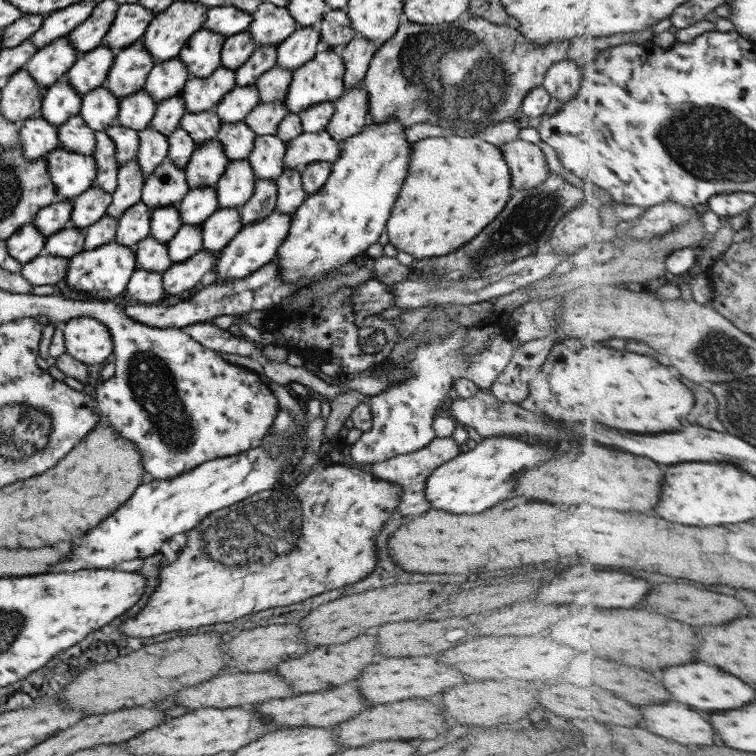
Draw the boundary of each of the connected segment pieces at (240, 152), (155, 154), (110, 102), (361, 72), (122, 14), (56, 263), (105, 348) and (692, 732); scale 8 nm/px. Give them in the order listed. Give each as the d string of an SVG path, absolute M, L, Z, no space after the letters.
M243 121L221 123L215 136L223 146L228 161L243 160L253 148L255 134Z
M151 126L137 131L137 136L139 146L135 159L145 179L161 162L166 160L168 142L165 135L159 134Z
M99 86L80 98L79 116L87 128L96 133L115 123L118 98L110 94L105 86Z
M357 36L347 42L341 52L341 60L344 64L342 88L347 91L361 83L364 78L369 61L378 45Z
M138 3L119 5L101 45L109 49L129 46L141 39L153 16Z
M38 254L19 269L21 278L27 280L31 286L54 285L65 278L69 258Z
M78 316L62 328L65 352L83 364L101 364L112 356L112 342L107 327L93 317Z
M681 702L643 706L643 720L647 730L669 738L679 744L713 744L715 730L709 722L709 714L699 714Z

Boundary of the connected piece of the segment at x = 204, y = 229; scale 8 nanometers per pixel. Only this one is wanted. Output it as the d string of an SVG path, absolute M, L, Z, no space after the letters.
M217 208L200 226L202 248L219 253L242 227L239 222L239 209Z

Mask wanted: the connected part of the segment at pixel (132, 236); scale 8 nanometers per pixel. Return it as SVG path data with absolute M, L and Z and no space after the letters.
M141 201L129 206L117 219L114 242L133 248L137 242L144 240L150 231L150 212Z

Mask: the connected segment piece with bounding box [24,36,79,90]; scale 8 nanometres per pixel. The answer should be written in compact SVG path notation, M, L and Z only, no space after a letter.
M67 36L55 38L47 46L35 51L25 63L24 69L37 82L39 88L45 90L55 80L64 77L78 55L77 50L71 48Z

